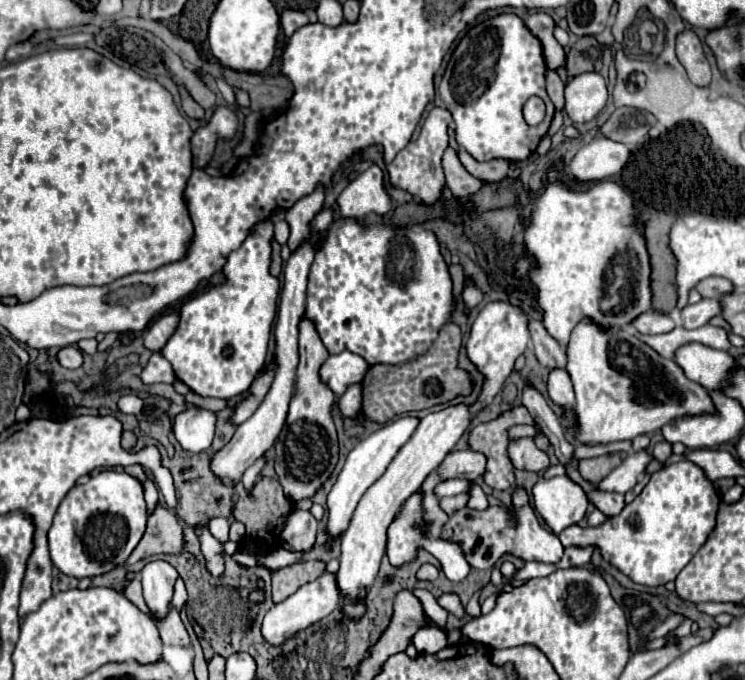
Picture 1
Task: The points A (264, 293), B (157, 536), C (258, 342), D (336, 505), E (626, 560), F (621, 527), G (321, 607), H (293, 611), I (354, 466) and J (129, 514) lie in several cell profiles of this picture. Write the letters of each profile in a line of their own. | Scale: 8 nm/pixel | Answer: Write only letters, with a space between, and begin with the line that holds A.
A C
B
D I
E F
G H
J

